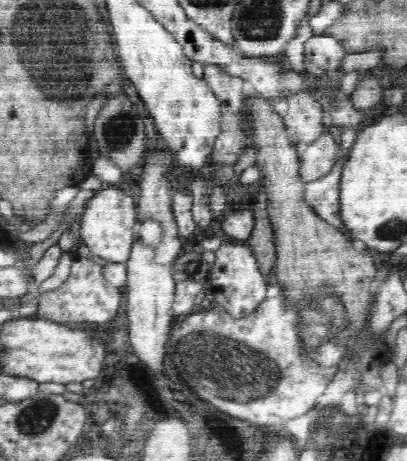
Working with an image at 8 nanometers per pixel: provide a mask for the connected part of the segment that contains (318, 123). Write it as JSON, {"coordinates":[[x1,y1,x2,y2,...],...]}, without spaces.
{"coordinates":[[303,93,287,97,287,103,288,111,284,116,286,128,295,133,297,142,301,143,302,147,316,143,325,133,320,102]]}

